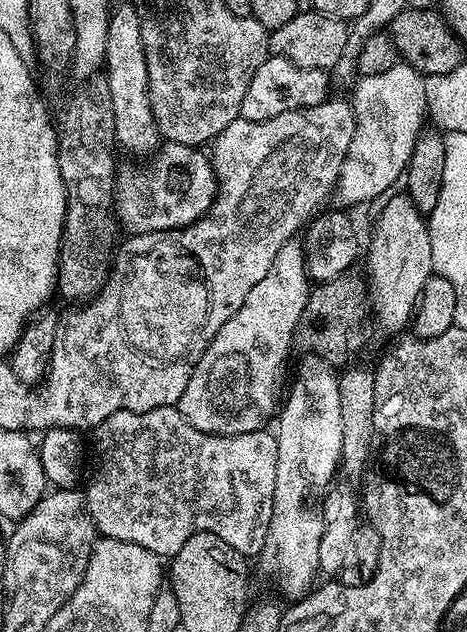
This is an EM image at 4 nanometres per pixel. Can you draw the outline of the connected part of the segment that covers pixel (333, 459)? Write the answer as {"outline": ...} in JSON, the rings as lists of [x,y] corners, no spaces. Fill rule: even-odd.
{"outline":[[[314,355],[306,356],[300,359],[299,366],[295,369],[295,382],[292,383],[291,390],[288,393],[286,390],[285,396],[281,401],[281,408],[277,413],[279,429],[276,428],[274,430],[275,442],[277,443],[277,483],[273,487],[273,519],[269,523],[269,535],[267,536],[267,547],[265,550],[265,557],[271,560],[271,565],[275,568],[276,575],[279,576],[280,587],[291,596],[291,599],[298,599],[304,596],[312,588],[311,580],[314,579],[315,573],[318,574],[320,572],[317,547],[323,534],[324,520],[321,512],[321,502],[324,500],[323,492],[326,491],[327,484],[331,481],[331,476],[337,473],[341,465],[339,460],[339,452],[341,451],[341,391],[339,390],[339,373],[325,359]]]}

